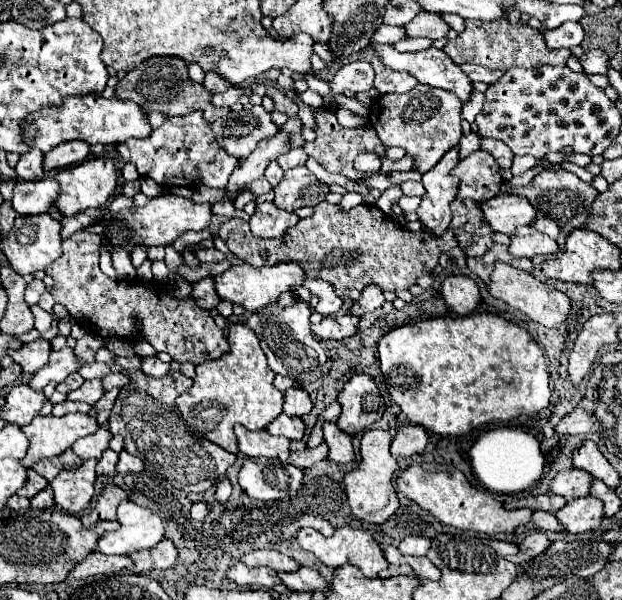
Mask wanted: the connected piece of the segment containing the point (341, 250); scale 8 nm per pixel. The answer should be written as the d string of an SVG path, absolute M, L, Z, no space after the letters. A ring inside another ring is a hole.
M323 201L315 207L315 213L311 217L301 219L283 237L253 237L249 223L243 219L225 221L217 231L217 237L225 241L231 253L253 267L291 261L305 271L305 277L331 283L341 299L351 297L353 301L357 301L361 289L365 289L367 285L377 285L383 291L399 291L415 285L419 277L435 269L441 251L458 246L458 241L451 232L448 229L440 237L427 235L427 231L411 233L375 205L357 205L349 213L343 213L337 209L337 205Z

